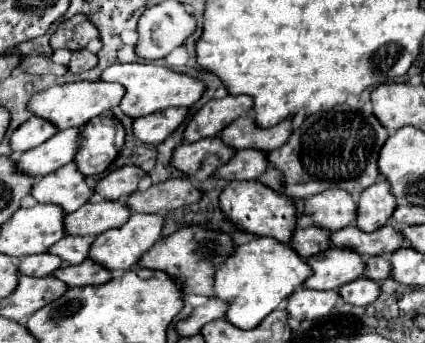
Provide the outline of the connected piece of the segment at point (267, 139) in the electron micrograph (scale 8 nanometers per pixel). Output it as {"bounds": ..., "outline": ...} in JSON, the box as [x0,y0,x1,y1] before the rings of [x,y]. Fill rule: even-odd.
{"bounds":[218,117,290,153],"outline":[[[238,117],[234,123],[230,123],[222,133],[218,135],[224,145],[234,149],[258,149],[264,153],[270,153],[278,147],[282,147],[290,137],[290,119],[280,121],[274,127],[258,129],[252,117]]]}

